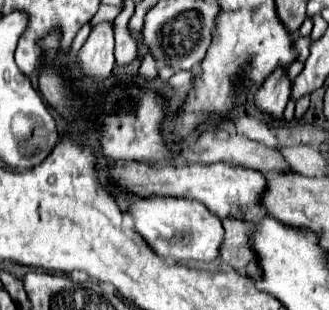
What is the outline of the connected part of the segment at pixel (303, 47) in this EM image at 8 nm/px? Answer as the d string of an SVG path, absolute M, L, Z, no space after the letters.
M291 35L293 39L293 47L297 51L297 61L305 61L307 55L309 55L309 45L311 45L311 39L309 37L301 37L301 35Z

